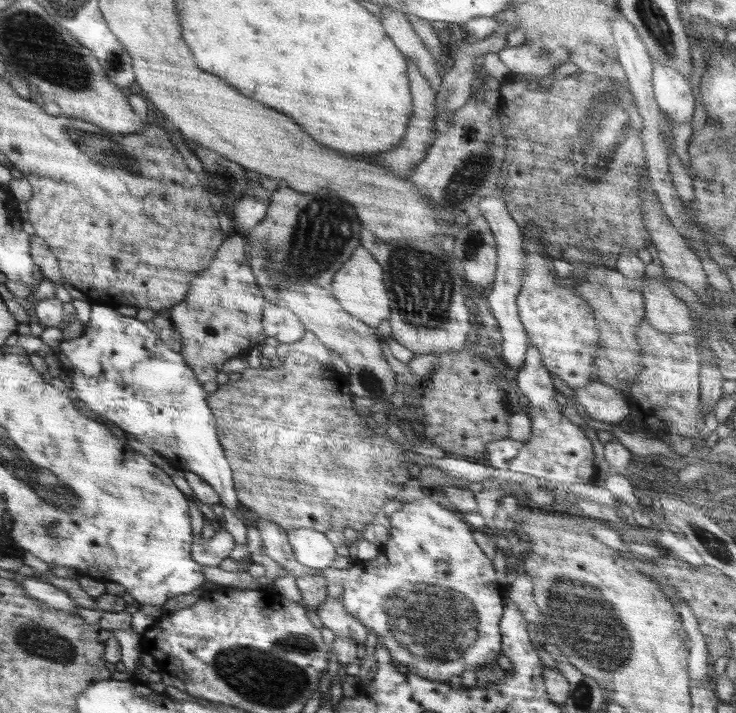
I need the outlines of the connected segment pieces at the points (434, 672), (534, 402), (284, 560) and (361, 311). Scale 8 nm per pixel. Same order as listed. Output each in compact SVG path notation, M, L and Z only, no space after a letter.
M425 496L423 499L412 502L404 502L401 509L396 511L390 517L391 531L390 538L383 544L379 545L380 554L372 560L357 561L352 567L344 569L326 568L322 575L326 577L329 584L339 582L342 585L343 592L341 595L342 602L346 610L368 629L372 630L381 642L380 648L386 648L391 658L395 659L398 664L414 668L418 674L422 674L432 680L450 680L452 676L460 676L464 670L475 670L482 665L497 663L497 658L501 653L501 632L499 624L505 607L505 592L502 584L496 579L496 571L492 561L486 557L480 547L476 546L476 541L472 537L474 529L464 521L455 509L447 509L437 499L431 496Z
M529 346L526 360L518 371L516 382L522 394L530 401L530 411L525 411L531 420L530 438L528 441L502 440L502 442L496 442L498 448L492 448L492 442L488 443L484 463L494 469L532 474L540 481L539 487L552 490L556 499L554 506L566 510L566 508L575 506L567 488L576 483L594 482L597 471L594 466L596 456L593 452L593 445L579 425L579 420L572 418L566 408L565 411L560 412L559 405L554 399L557 391L551 374L544 367L540 352L534 346Z
M256 517L255 527L259 530L265 554L275 560L282 568L296 577L318 575L316 569L300 564L294 556L291 544L288 542L287 530L276 523Z
M362 245L336 271L329 288L340 306L352 318L356 318L356 320L374 328L377 328L382 321L389 320L390 299L387 288L384 286L383 268L378 264L375 256Z

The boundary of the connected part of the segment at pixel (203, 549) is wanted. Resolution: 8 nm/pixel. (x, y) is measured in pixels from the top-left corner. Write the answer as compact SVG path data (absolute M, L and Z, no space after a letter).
M219 526L210 540L203 540L201 543L199 539L194 539L191 542L191 557L204 566L220 566L235 545L233 533Z

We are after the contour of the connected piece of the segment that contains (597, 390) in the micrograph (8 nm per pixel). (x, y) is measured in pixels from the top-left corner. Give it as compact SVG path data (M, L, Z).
M598 379L586 384L584 388L574 390L574 395L575 400L582 404L591 418L602 422L618 424L632 410L626 397Z

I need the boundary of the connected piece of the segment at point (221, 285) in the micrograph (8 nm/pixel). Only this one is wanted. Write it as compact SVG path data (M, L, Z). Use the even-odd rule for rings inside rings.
M234 231L218 247L208 268L200 271L196 278L189 282L184 300L170 309L173 329L178 331L180 338L182 338L180 354L194 372L196 380L202 384L204 390L209 394L210 392L214 394L218 390L217 375L221 372L224 362L249 354L268 338L261 326L263 312L268 300L259 289L256 277L248 264L247 249L246 236L242 232Z

